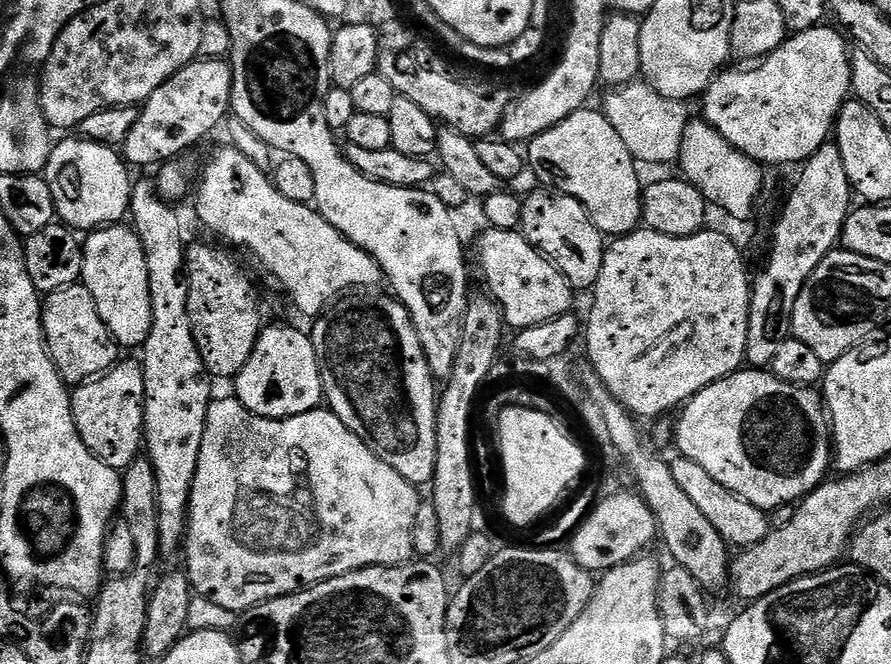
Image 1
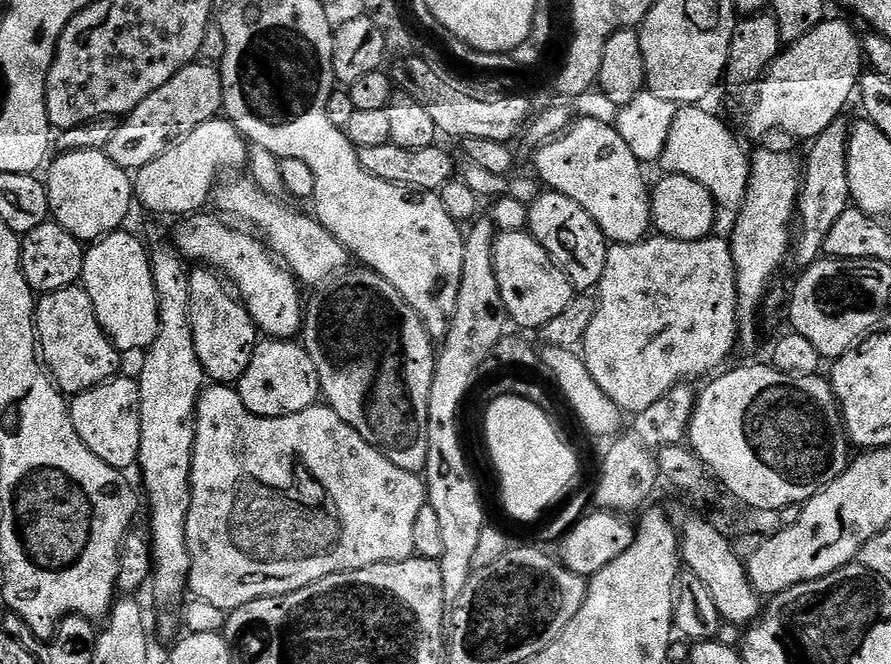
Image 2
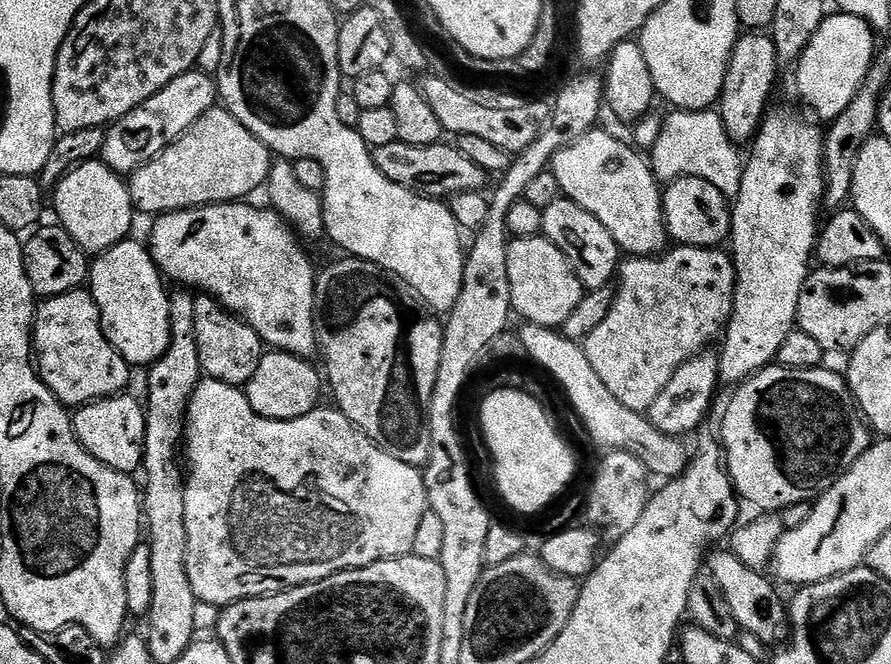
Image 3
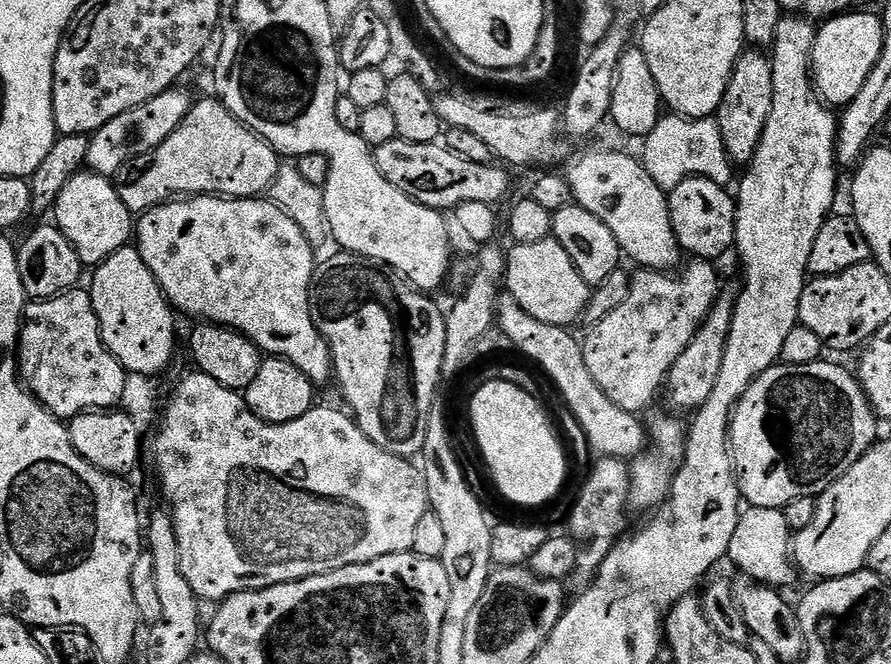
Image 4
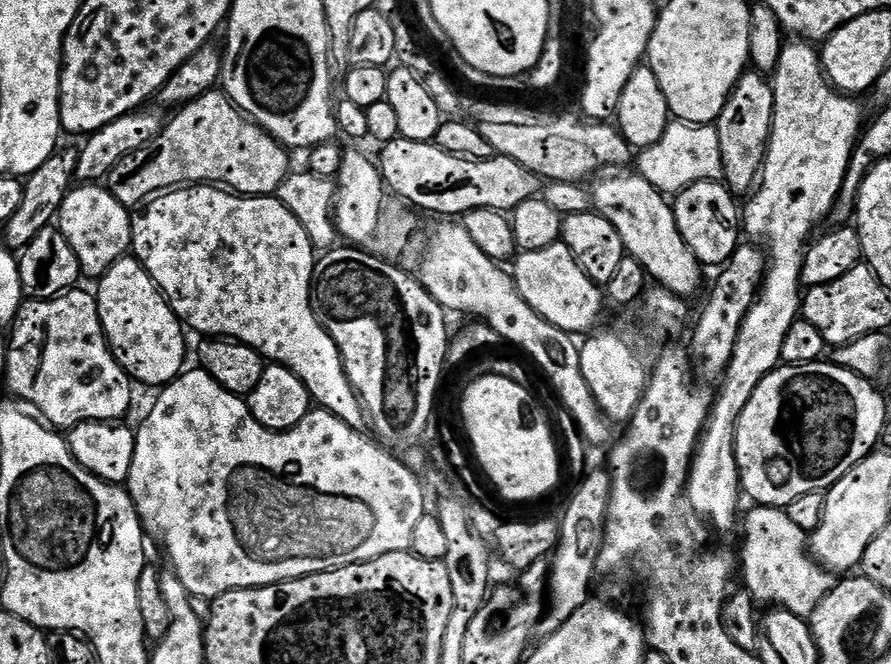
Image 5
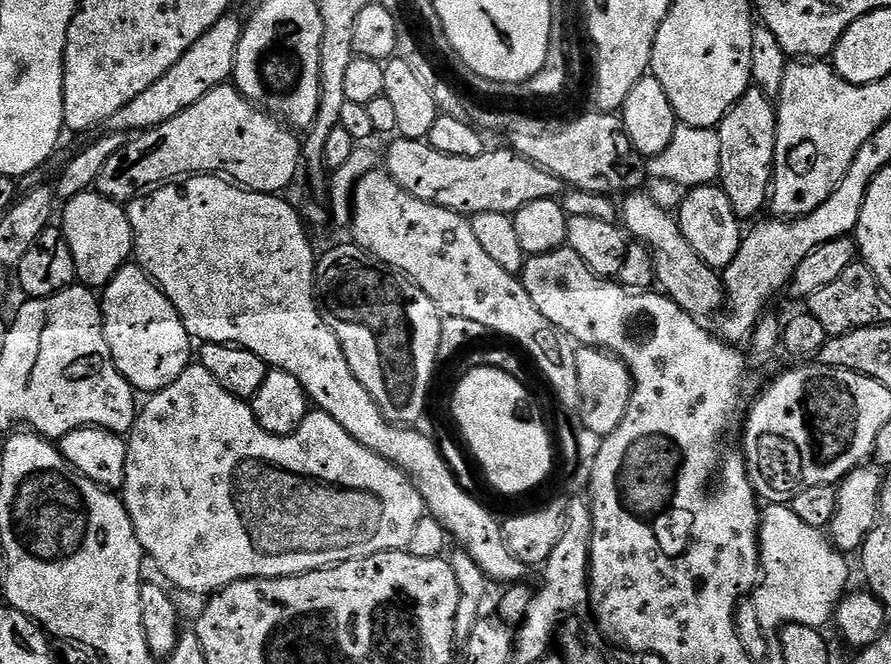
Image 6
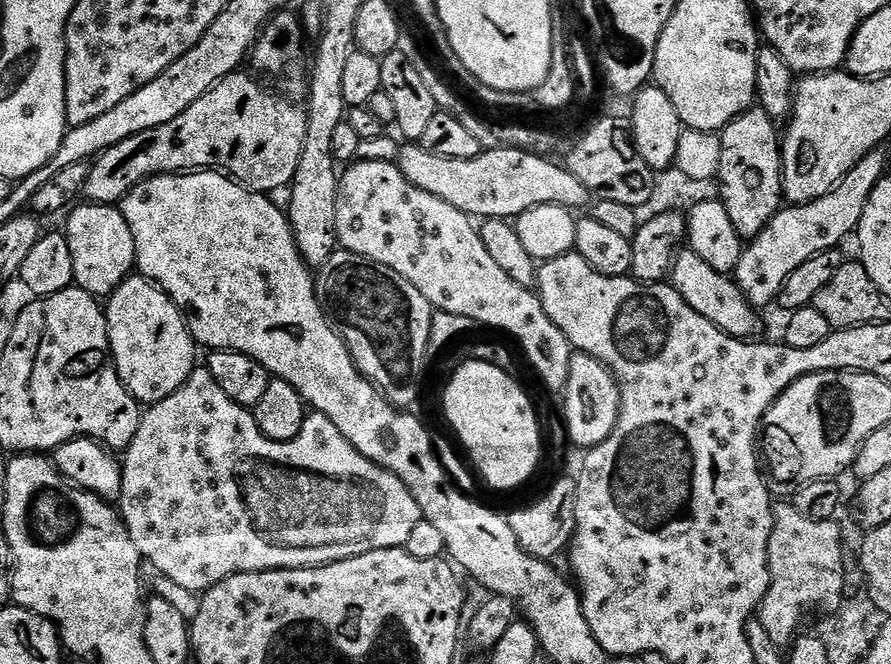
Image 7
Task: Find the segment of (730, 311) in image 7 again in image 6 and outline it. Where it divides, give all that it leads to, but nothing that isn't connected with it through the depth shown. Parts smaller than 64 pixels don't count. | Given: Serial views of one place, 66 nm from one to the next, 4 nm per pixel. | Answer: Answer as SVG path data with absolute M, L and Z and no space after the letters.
M643 191L625 195L622 200L622 224L627 235L633 241L647 244L652 253L652 271L654 280L662 289L664 295L670 297L684 312L697 318L705 318L711 312L719 313L725 307L724 281L721 273L711 268L698 254L694 254L694 246L686 242L680 232L680 221Z

